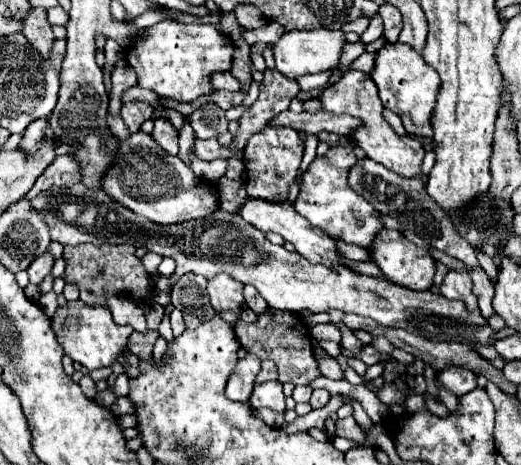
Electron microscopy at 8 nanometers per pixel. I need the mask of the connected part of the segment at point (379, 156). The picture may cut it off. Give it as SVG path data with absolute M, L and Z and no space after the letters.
M348 71L344 73L344 77L334 83L328 85L320 95L318 101L322 103L322 111L328 113L348 113L356 119L362 121L362 125L358 129L354 129L348 137L352 143L356 143L358 147L362 147L366 151L366 155L382 165L386 165L388 169L392 169L394 173L402 175L402 177L414 177L420 175L420 163L424 157L424 147L416 137L398 137L392 127L384 121L382 117L382 101L378 97L378 89L372 83L372 79L366 73L360 71Z

